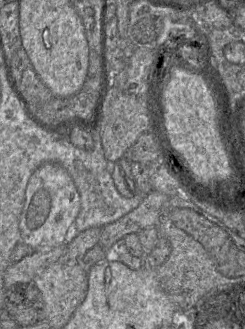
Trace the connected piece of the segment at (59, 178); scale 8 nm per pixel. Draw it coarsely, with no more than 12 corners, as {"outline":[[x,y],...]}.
{"outline":[[45,162],[30,176],[21,241],[51,250],[69,240],[80,194]]}

